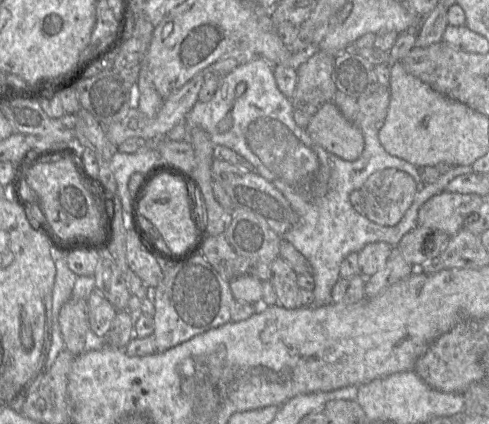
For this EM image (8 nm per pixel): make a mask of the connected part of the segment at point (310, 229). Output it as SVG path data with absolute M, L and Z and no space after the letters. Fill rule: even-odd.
M253 57L250 61L239 64L231 72L222 76L218 87L208 102L197 101L186 115L184 123L188 129L200 127L205 130L214 145L226 146L241 156L245 157L263 178L271 182L290 202L292 208L300 216L300 226L286 232L282 238L290 242L311 264L315 287L313 289L314 305L325 305L331 302L331 291L340 276L340 265L343 259L352 252L359 252L367 244L385 242L391 247L398 245L402 237L417 227L419 208L432 196L445 191L447 184L460 175L472 172L472 166L454 166L442 173L439 178L430 184L418 188L413 202L407 209L402 219L393 226L378 225L365 216L359 214L352 206L349 195L354 190L359 190L368 177L380 170L395 168L409 174L416 179L418 167L413 164L388 154L379 142L378 133L362 133L364 137L364 150L360 157L354 161L346 161L328 152L316 144L305 128L296 124L293 118L293 106L278 88L273 65L262 57ZM231 115L232 126L223 133L219 133L217 123Z

